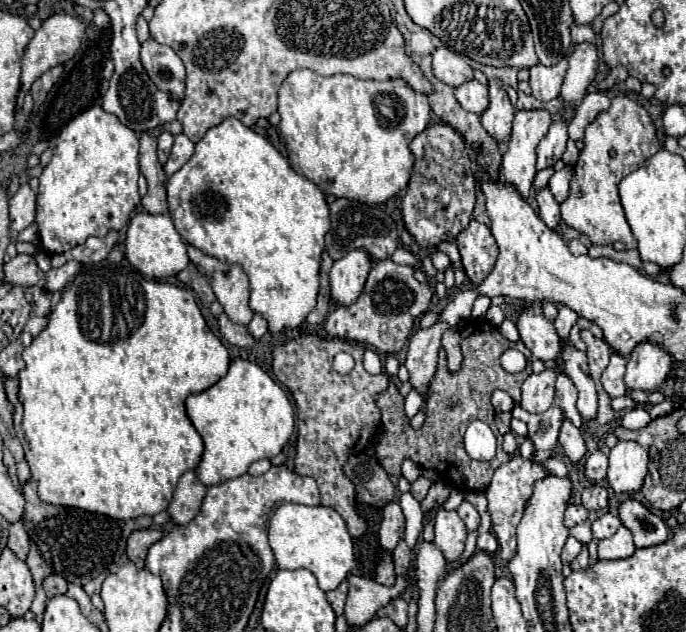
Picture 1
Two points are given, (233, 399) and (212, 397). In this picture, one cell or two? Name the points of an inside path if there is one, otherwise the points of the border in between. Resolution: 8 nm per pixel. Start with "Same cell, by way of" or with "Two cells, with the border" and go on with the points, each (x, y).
Same cell, by way of (222, 399)

